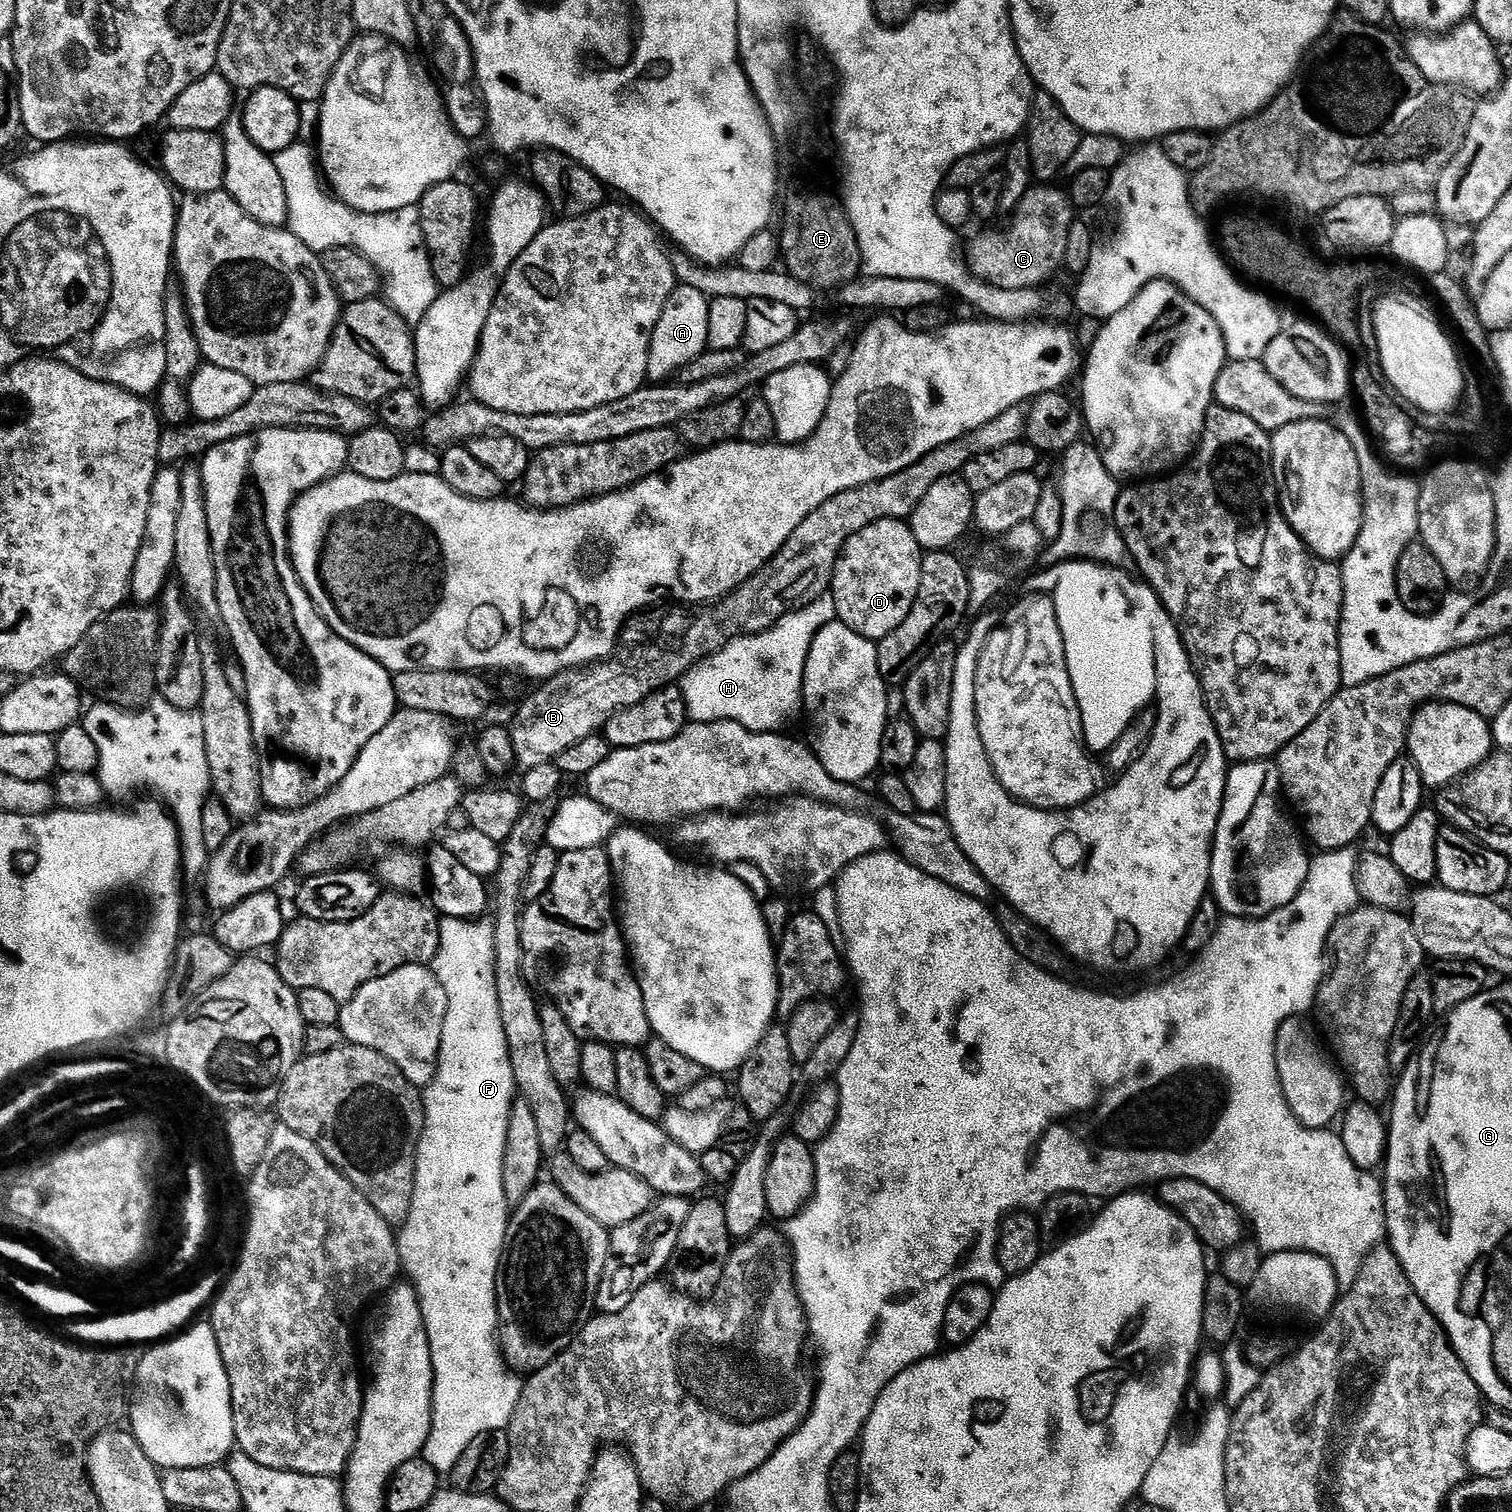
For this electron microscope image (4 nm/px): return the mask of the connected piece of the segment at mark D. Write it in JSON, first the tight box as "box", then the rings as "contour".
{"box":[830,520,925,642],"contour":[[[879,520],[866,526],[866,530],[851,536],[846,546],[840,551],[840,557],[836,563],[836,569],[832,571],[830,581],[830,595],[836,603],[836,620],[850,626],[850,630],[862,634],[867,640],[878,642],[886,638],[886,634],[894,634],[894,630],[898,630],[898,626],[906,622],[906,614],[910,614],[918,598],[924,558],[925,553],[916,540],[916,535],[903,520]]]}

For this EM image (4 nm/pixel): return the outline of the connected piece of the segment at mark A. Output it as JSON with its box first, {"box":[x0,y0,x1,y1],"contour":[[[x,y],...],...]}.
{"box":[647,284,710,382],"contour":[[[680,284],[671,294],[662,310],[662,318],[658,318],[658,326],[654,326],[652,331],[652,341],[648,351],[648,375],[647,379],[652,382],[668,382],[675,374],[683,373],[688,365],[709,351],[708,331],[710,330],[710,310],[708,305],[709,297],[704,295],[702,290],[694,290],[694,286]]]}

